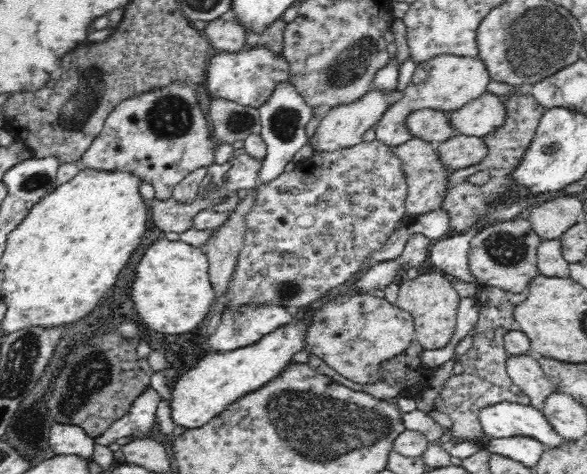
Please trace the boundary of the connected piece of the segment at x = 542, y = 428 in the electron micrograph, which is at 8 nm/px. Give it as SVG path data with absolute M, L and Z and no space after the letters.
M503 402L484 408L478 417L484 433L494 439L526 436L538 440L550 450L560 448L568 442L554 431L544 414L531 405Z

